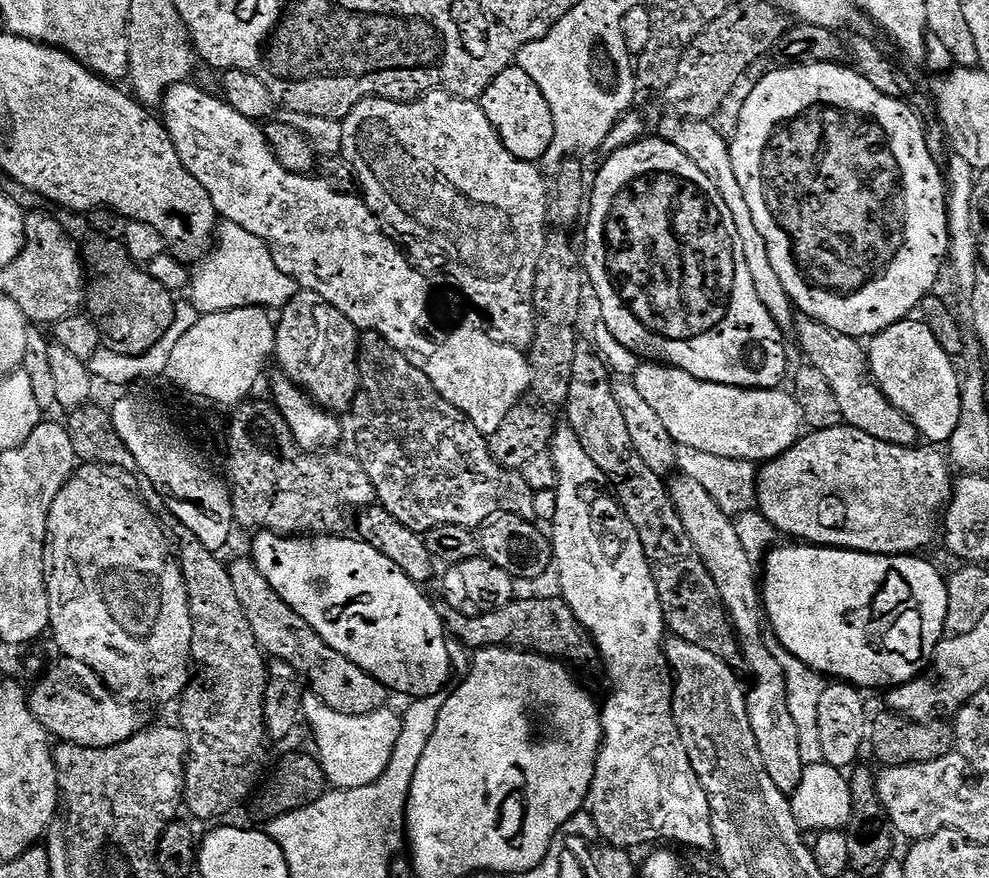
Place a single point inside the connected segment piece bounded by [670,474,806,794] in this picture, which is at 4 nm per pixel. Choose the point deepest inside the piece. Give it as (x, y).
(714, 533)

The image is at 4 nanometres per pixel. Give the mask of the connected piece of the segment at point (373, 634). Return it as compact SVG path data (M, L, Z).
M257 531L256 536L252 540L252 552L250 559L258 566L258 570L262 570L262 576L266 578L266 582L270 582L270 586L274 586L274 590L280 595L294 611L302 618L306 618L306 622L310 622L310 626L316 633L322 637L325 642L334 650L338 650L338 654L342 654L346 658L350 658L350 662L354 662L358 666L362 666L362 670L369 672L374 678L378 678L378 682L382 682L385 688L393 693L401 692L407 698L419 698L421 696L433 696L439 692L444 692L449 687L448 675L452 672L452 656L448 653L448 644L444 641L446 637L446 629L440 616L436 612L435 603L424 597L425 589L419 584L415 584L410 577L401 570L390 558L386 558L386 554L382 554L369 544L365 544L359 538L351 538L352 540L343 540L340 534L297 534L294 536L282 536L278 532Z

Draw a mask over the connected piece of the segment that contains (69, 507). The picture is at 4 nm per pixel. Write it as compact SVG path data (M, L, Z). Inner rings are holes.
M81 463L76 471L72 473L72 477L66 482L66 486L62 486L62 490L58 494L58 498L54 498L54 506L50 506L50 518L48 519L48 540L44 544L44 573L46 574L46 590L50 598L50 636L56 639L56 644L61 649L59 650L63 655L74 658L78 662L86 662L86 666L90 666L90 670L94 670L96 675L104 681L104 684L111 690L112 695L119 696L121 700L127 700L130 704L137 706L145 706L144 704L168 704L171 702L179 701L183 696L185 688L190 683L188 677L188 667L193 667L194 661L192 659L192 615L190 614L190 602L188 601L188 591L186 590L186 582L182 578L182 570L180 564L176 560L175 551L169 541L168 536L164 533L163 526L155 514L148 509L143 500L131 487L128 488L119 480L119 475L113 474L109 469L98 464Z

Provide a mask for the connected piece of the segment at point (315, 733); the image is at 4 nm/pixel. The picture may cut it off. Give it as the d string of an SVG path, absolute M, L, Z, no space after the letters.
M310 690L304 693L303 719L312 727L312 736L316 739L315 755L318 757L324 777L336 790L347 790L358 786L368 786L390 766L394 746L402 734L402 716L392 706L385 706L368 714L338 714L322 698Z

